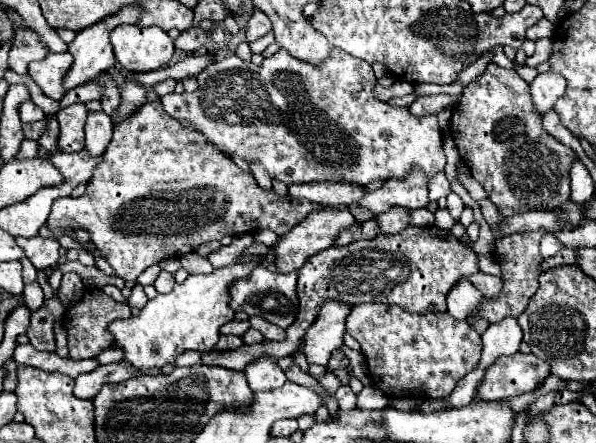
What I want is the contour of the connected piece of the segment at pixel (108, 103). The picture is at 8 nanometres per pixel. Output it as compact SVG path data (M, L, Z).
M105 72L105 74L101 74L101 76L97 78L97 82L101 82L101 84L105 86L105 96L101 98L103 112L109 114L109 116L113 116L115 110L117 110L117 106L119 106L119 102L121 102L121 96L119 96L119 90L117 90L117 86L115 86L115 80Z

